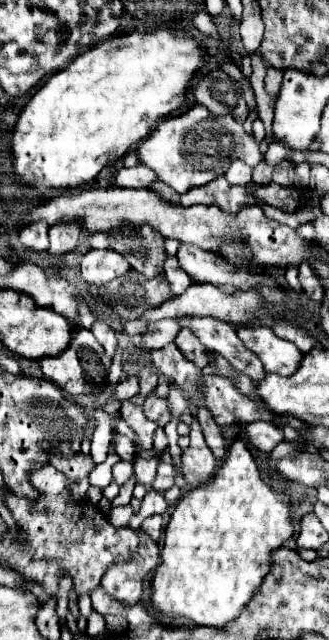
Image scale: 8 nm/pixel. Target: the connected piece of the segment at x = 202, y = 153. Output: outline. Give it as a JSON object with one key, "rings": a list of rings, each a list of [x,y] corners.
{"rings":[[[195,105],[179,117],[169,117],[161,121],[151,131],[151,137],[143,139],[137,149],[139,163],[153,169],[157,173],[157,179],[177,193],[185,193],[191,187],[201,187],[217,179],[229,169],[233,159],[243,159],[249,167],[255,167],[263,159],[263,155],[259,153],[259,143],[255,141],[255,137],[249,137],[243,131],[241,123],[235,123],[229,117],[199,119],[197,115],[201,113],[207,111],[201,105]]]}

